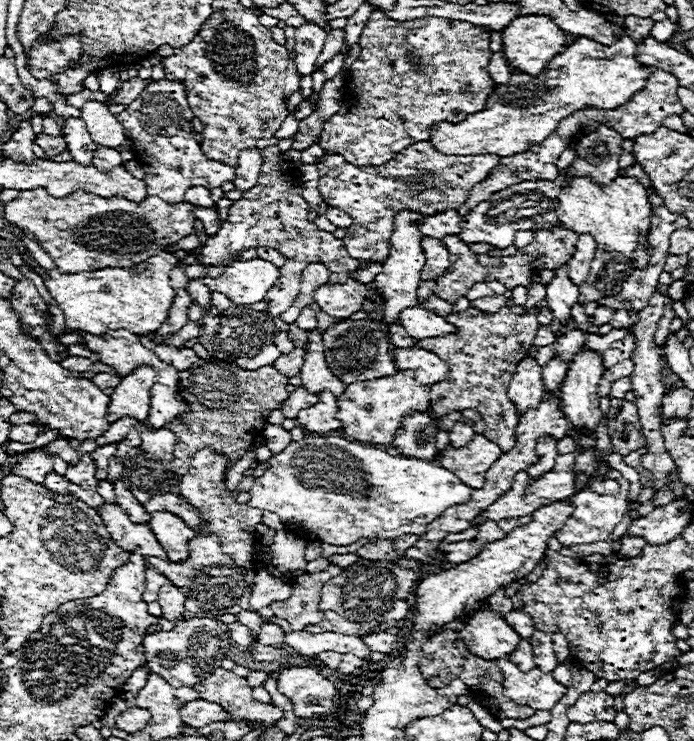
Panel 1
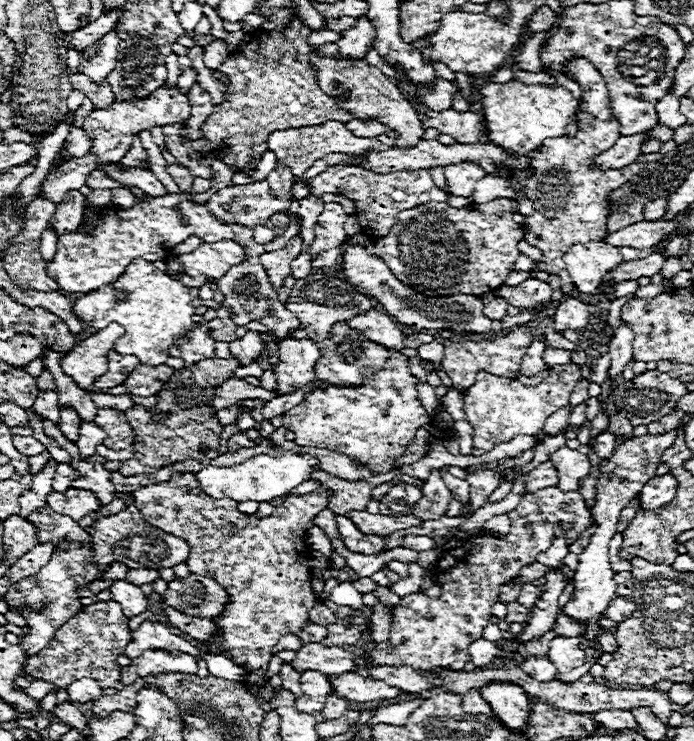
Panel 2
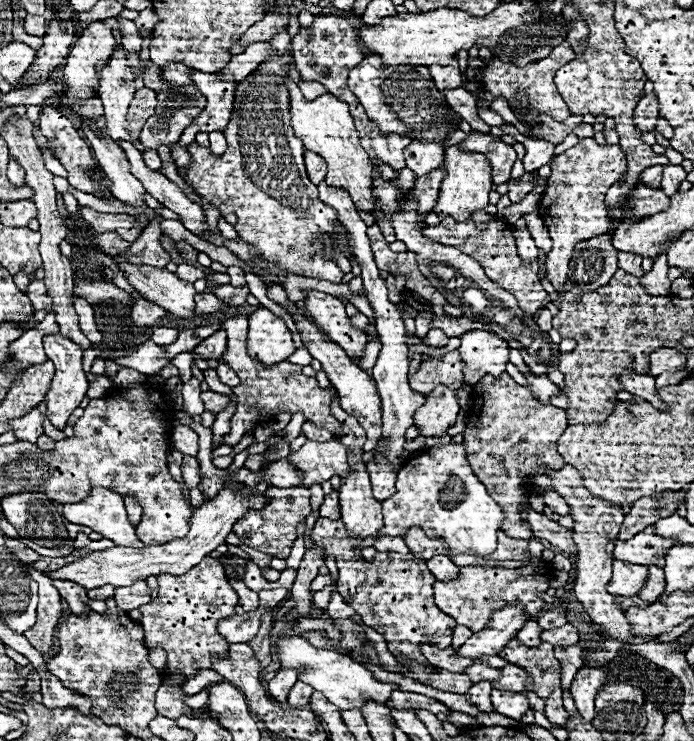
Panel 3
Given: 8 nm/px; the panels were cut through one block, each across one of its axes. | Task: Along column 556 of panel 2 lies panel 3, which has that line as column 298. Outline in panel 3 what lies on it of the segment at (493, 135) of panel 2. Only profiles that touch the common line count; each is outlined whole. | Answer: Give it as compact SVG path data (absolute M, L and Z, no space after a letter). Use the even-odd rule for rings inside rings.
M286 78L286 88L290 90L290 114L292 114L292 128L298 138L304 140L304 148L316 152L322 156L328 164L328 174L326 174L326 184L334 188L346 190L358 210L372 214L374 218L382 216L382 210L376 206L376 198L372 196L374 190L374 180L372 180L372 160L366 154L366 150L360 146L358 132L354 128L350 110L346 102L340 102L332 94L320 96L316 100L306 100L300 92L300 88Z

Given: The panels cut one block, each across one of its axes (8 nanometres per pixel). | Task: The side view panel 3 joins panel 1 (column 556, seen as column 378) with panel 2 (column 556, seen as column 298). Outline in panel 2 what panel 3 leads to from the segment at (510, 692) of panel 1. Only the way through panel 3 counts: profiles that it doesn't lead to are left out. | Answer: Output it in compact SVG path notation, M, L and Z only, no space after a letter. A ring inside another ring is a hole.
M556 636L552 640L548 660L552 660L552 664L556 664L558 668L556 680L564 682L578 680L594 664L592 660L586 658L586 652L580 648L580 638L562 638L562 636Z

